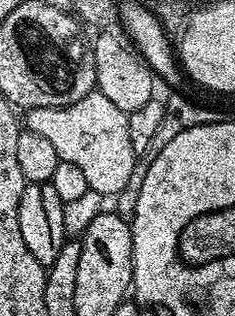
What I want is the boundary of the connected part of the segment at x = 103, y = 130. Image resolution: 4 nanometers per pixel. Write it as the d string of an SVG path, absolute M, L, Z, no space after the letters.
M98 90L64 108L32 108L26 113L26 131L41 134L57 150L60 160L73 162L85 174L92 193L115 198L125 190L137 161L137 153L129 143L127 113L117 110L105 94Z

